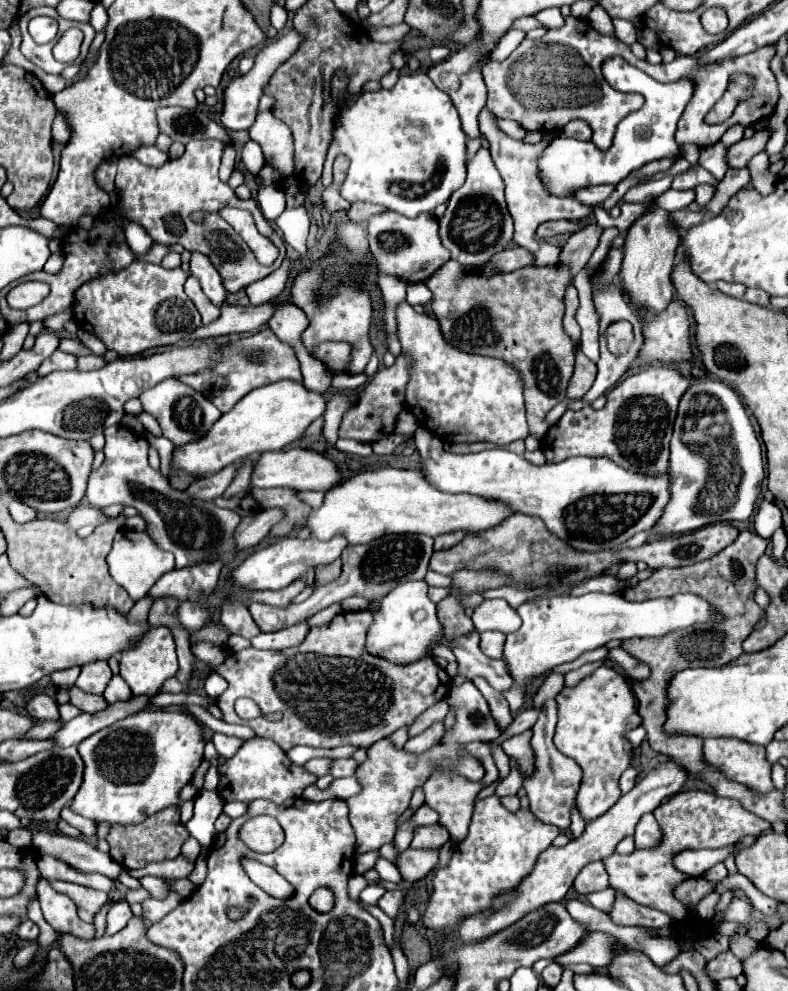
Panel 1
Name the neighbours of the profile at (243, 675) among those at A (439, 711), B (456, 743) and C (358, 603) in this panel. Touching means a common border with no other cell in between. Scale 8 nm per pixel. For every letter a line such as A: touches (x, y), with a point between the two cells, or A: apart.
A: touches (426, 709)
B: touches (377, 740)
C: touches (354, 611)

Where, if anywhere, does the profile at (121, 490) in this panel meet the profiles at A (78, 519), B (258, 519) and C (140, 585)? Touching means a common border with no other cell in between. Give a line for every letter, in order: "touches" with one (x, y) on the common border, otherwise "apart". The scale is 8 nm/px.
A: touches (92, 505)
B: touches (234, 535)
C: touches (161, 547)

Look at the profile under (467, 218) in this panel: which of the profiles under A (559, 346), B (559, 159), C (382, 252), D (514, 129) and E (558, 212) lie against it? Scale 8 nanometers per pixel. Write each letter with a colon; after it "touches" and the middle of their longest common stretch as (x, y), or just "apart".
A: touches (457, 261)
B: apart
C: touches (442, 241)
D: apart
E: touches (504, 193)

